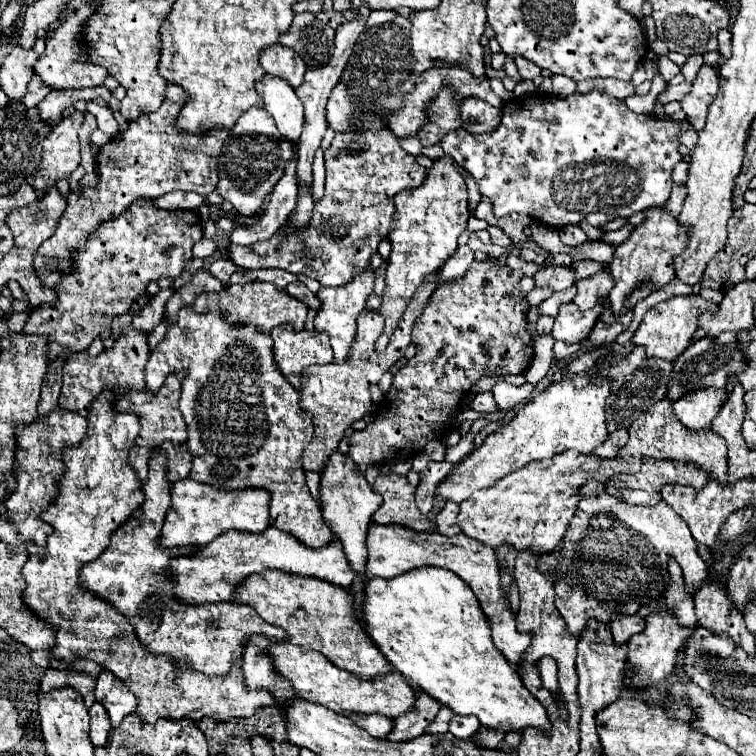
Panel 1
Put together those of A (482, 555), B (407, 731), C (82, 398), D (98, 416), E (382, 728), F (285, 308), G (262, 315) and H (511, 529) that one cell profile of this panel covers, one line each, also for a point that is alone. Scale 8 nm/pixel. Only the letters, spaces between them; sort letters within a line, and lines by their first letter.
A
B
C
D
E
F G
H

